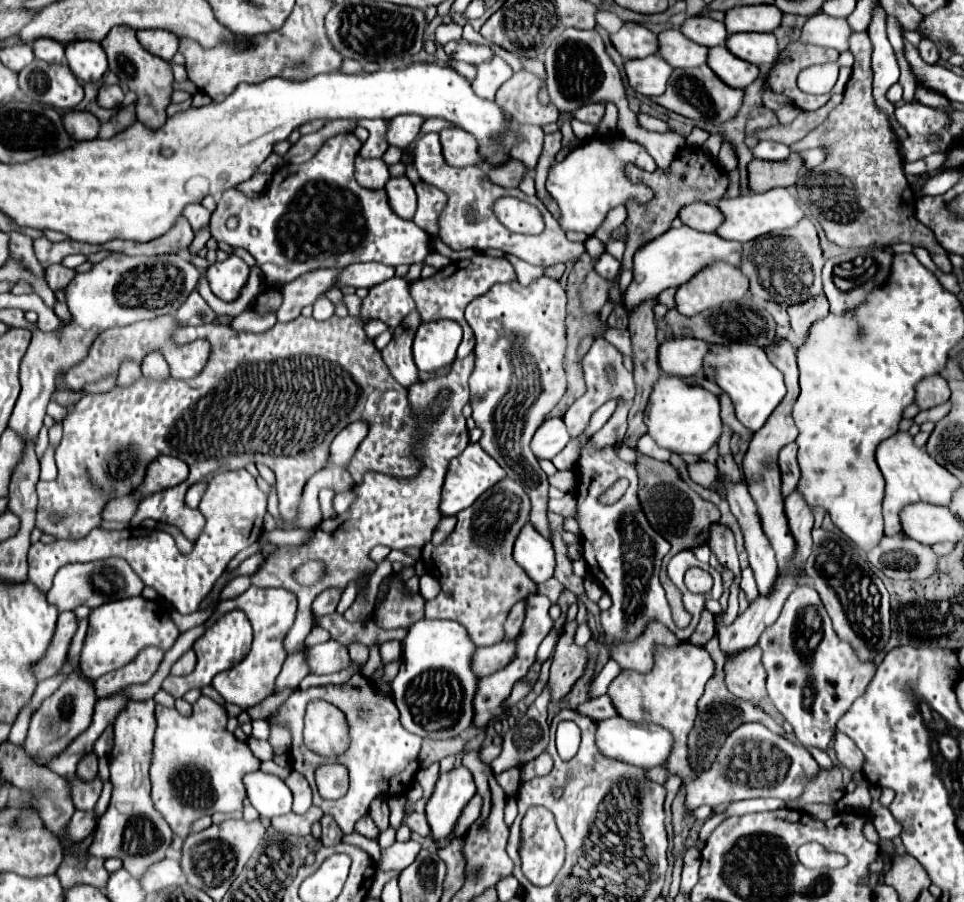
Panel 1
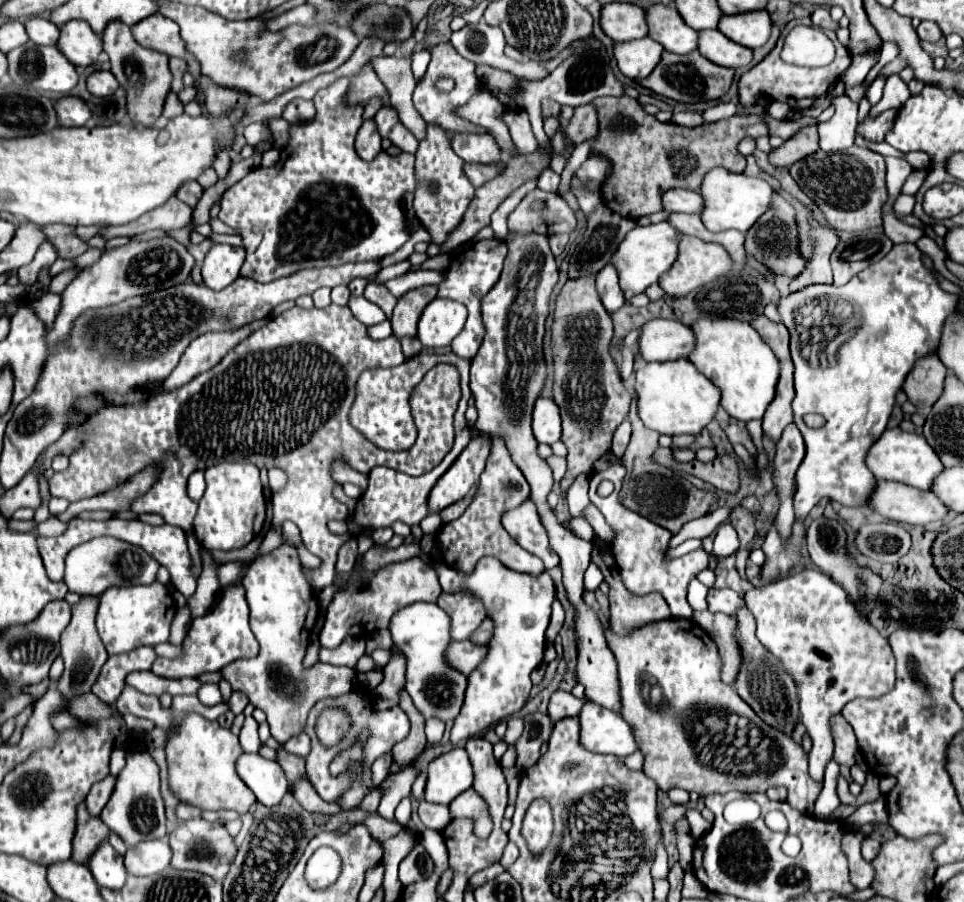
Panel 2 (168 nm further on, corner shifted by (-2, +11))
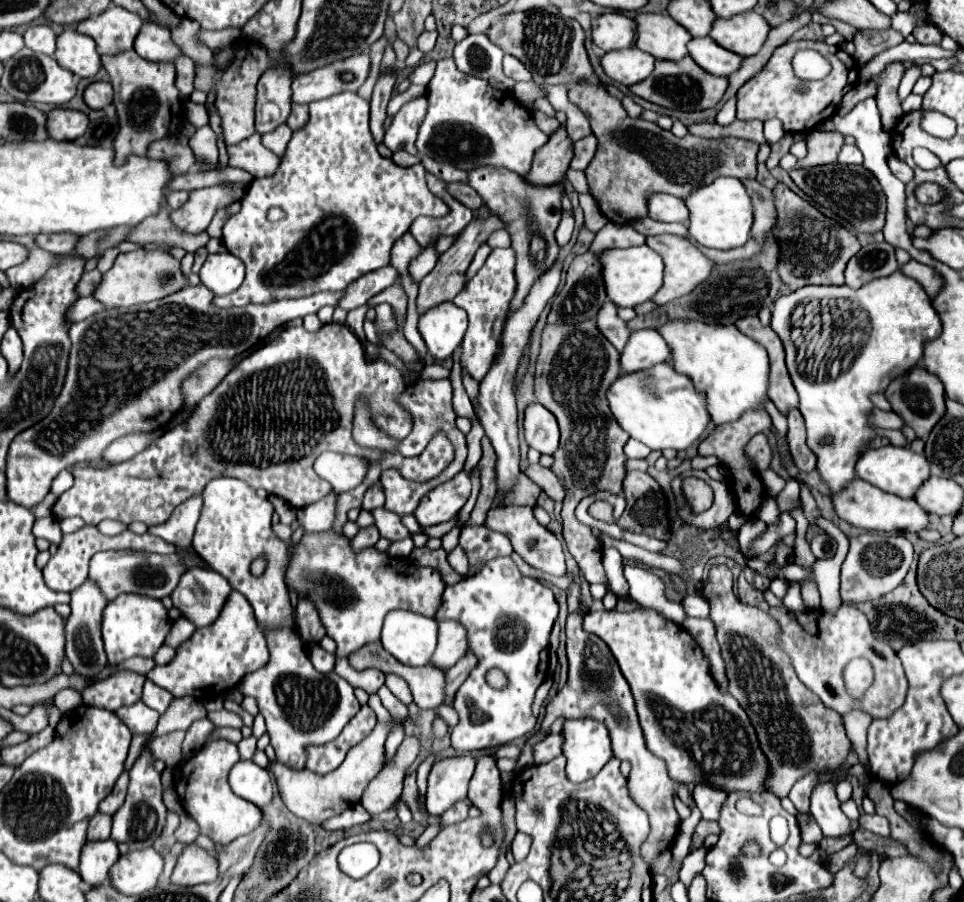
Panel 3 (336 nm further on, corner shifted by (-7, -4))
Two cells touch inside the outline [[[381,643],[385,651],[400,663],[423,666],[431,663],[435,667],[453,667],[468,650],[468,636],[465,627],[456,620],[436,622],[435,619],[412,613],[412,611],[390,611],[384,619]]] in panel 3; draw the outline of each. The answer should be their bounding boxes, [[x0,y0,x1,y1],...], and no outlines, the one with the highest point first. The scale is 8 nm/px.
[[381,611,439,666],[430,620,468,669]]

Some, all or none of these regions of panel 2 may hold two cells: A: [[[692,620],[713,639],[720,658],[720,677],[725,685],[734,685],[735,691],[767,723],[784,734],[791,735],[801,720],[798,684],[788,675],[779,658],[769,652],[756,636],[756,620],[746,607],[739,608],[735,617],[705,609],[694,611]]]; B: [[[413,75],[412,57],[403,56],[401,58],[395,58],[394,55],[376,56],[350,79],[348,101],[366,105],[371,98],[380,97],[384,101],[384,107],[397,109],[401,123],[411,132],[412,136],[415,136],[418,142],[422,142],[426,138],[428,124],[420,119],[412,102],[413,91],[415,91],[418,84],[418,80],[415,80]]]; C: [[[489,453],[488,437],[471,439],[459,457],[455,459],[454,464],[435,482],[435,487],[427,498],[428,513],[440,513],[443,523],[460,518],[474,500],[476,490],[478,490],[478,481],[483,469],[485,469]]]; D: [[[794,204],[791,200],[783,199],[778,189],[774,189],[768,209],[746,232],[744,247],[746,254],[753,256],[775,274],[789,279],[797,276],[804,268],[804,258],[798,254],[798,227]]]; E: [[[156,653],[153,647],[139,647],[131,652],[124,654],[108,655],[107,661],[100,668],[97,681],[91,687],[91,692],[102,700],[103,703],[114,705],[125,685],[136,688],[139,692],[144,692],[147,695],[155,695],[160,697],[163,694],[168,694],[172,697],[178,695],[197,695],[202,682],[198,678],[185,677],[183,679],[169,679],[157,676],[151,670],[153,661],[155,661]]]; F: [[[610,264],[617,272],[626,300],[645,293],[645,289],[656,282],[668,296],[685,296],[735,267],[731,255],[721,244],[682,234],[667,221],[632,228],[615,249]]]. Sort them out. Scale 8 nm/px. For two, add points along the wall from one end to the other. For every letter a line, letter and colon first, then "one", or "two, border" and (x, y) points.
A: two, border (734, 617), (734, 637), (741, 657), (738, 672), (734, 678), (734, 684)
B: two, border (369, 62), (386, 88), (387, 101), (390, 106)
C: two, border (477, 483), (462, 498), (448, 505), (440, 513)
D: one
E: two, border (150, 669), (131, 671), (126, 676), (126, 684)
F: two, border (682, 234), (677, 240), (675, 259), (658, 277), (658, 281)

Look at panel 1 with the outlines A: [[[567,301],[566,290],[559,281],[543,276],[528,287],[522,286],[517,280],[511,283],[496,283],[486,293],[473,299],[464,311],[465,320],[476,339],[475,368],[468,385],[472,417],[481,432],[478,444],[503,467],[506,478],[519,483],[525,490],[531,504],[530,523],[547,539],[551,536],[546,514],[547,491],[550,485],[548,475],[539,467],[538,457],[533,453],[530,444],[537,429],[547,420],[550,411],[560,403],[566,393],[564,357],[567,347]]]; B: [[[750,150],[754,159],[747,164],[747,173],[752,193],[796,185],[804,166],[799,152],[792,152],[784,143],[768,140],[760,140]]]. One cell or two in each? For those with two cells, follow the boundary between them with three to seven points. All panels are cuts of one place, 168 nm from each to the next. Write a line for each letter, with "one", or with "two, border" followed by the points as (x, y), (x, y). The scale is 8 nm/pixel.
A: one
B: two, border (792, 154), (782, 160), (754, 158)

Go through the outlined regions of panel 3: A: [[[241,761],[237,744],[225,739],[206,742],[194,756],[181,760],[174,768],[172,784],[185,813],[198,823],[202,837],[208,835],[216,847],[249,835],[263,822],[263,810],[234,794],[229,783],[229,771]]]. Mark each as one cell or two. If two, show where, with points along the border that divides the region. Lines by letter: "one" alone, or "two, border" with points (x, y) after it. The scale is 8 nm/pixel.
A: one

